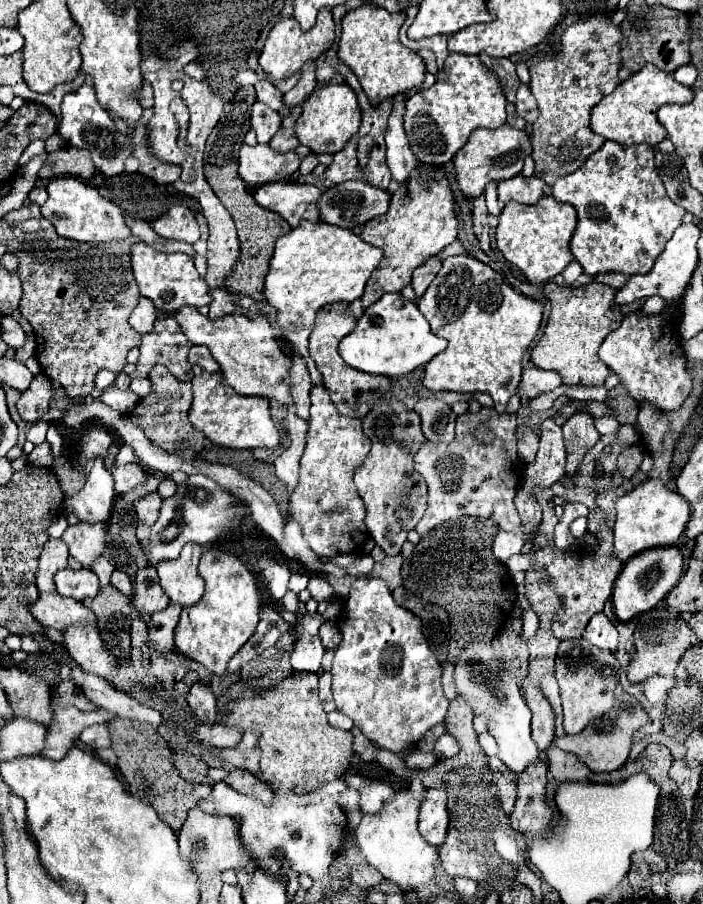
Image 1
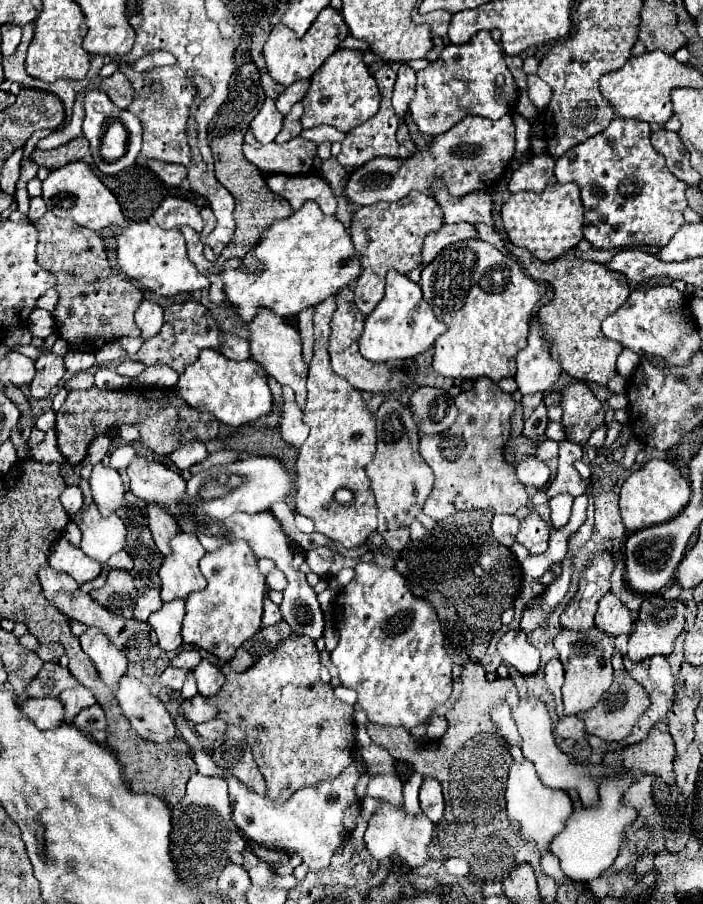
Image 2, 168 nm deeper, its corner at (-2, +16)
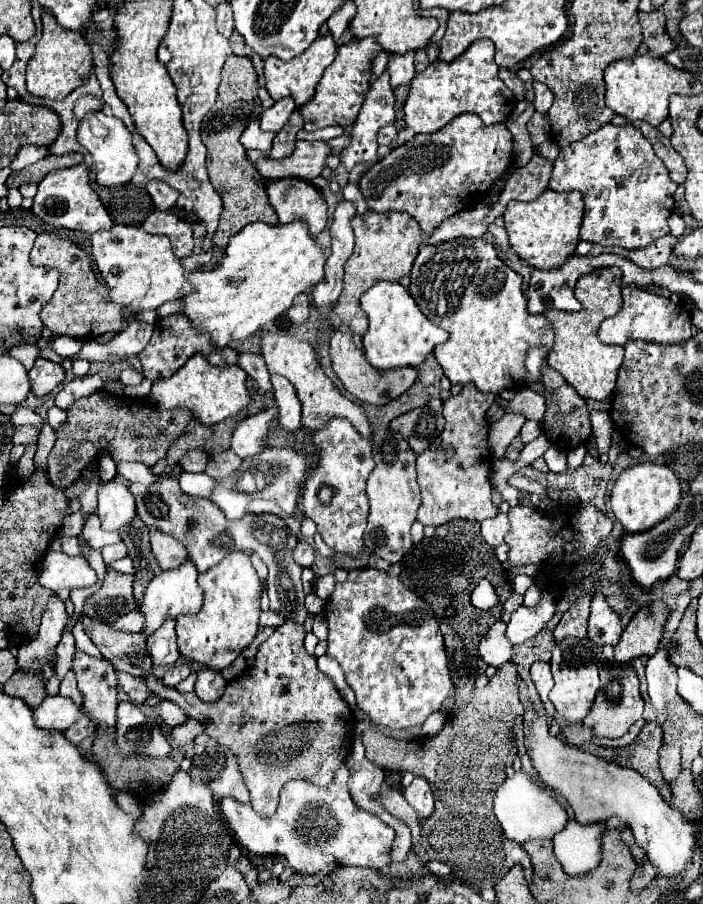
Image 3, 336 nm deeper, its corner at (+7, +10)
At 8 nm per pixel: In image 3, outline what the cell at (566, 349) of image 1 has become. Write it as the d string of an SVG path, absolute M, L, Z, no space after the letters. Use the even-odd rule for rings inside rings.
M616 266L602 268L578 280L574 292L576 292L576 298L584 304L580 312L558 312L558 310L544 312L556 330L556 342L546 362L554 370L558 370L564 376L564 380L582 398L592 398L592 400L602 402L614 392L618 368L624 358L624 348L600 342L598 326L608 316L614 316L616 310L622 306L620 288L622 288L622 272Z

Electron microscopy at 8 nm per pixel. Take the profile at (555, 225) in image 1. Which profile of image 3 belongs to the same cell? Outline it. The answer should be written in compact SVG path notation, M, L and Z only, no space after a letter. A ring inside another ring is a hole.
M548 188L530 202L512 200L504 212L504 222L510 236L510 246L522 260L532 260L528 262L532 268L554 270L560 268L574 254L580 242L578 232L582 216L584 216L584 200L580 192L560 194Z

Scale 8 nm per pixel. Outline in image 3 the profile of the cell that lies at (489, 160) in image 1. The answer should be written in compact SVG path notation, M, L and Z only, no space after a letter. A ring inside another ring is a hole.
M460 114L438 132L416 134L410 142L392 148L360 178L358 186L364 198L368 200L370 210L406 212L420 224L420 230L424 234L432 234L438 228L438 224L442 224L446 218L474 204L476 196L486 192L494 184L494 180L508 168L510 156L512 156L512 134L504 124L486 126L474 114Z

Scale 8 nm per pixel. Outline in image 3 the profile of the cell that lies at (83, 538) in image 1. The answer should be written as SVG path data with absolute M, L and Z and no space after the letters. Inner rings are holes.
M92 514L92 516L88 518L88 522L84 524L82 536L84 536L84 540L86 540L92 548L96 548L96 550L102 548L102 546L106 546L106 544L116 544L116 542L120 542L120 534L118 534L118 532L106 532L106 530L102 530L100 518L98 518L96 514Z

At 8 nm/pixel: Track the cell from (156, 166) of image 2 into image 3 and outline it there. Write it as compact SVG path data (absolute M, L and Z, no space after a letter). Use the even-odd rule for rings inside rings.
M160 180L148 182L146 190L148 190L148 194L152 196L152 202L154 202L154 206L156 206L158 210L170 210L170 208L176 204L178 196L180 196L174 188L170 188L168 184L164 184L164 182L160 182Z

